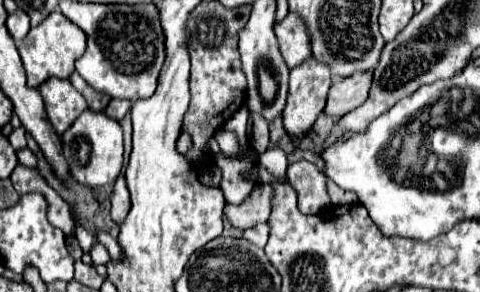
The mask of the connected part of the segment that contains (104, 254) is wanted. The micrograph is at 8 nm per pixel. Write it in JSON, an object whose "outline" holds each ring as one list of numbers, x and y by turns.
{"outline":[[95,242,95,244,93,244,93,248,91,248,91,258,93,258,93,264,107,264,107,262,111,260,107,248,105,248,101,242]]}

